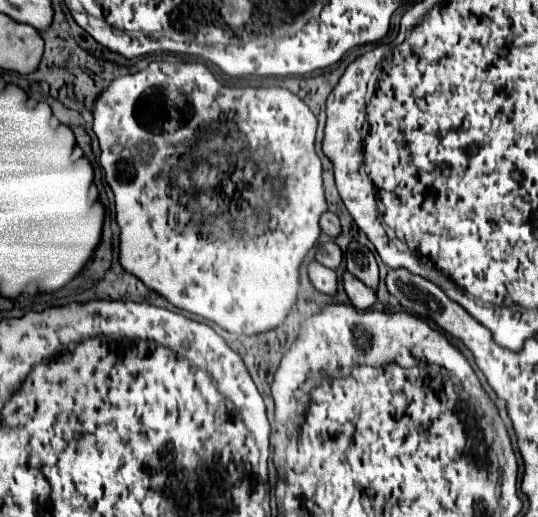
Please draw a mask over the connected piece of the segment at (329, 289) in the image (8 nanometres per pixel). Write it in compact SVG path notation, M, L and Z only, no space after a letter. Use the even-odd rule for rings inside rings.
M312 262L308 266L308 276L310 276L312 284L320 292L330 294L330 296L336 294L336 290L338 290L338 278L336 278L336 272L334 270L330 270L330 268L326 268L326 266L318 264L318 262Z

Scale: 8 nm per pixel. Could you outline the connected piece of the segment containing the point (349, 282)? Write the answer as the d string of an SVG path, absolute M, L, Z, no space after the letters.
M348 272L344 274L344 290L346 290L350 302L358 310L366 310L376 302L376 292L372 288L366 288L366 284L362 284L358 278L350 276Z

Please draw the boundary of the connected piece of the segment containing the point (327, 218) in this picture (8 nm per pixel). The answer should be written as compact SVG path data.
M326 212L326 214L322 216L322 220L320 220L320 228L322 228L322 232L328 234L330 238L336 238L336 236L342 232L342 226L340 226L338 216L332 214L332 212Z

